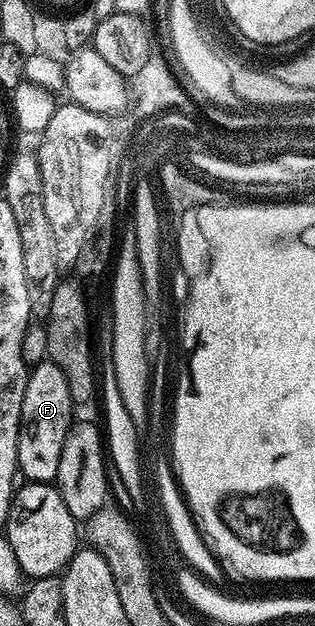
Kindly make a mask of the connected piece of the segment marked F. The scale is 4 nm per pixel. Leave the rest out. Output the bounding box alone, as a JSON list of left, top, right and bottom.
[16,359,74,482]

